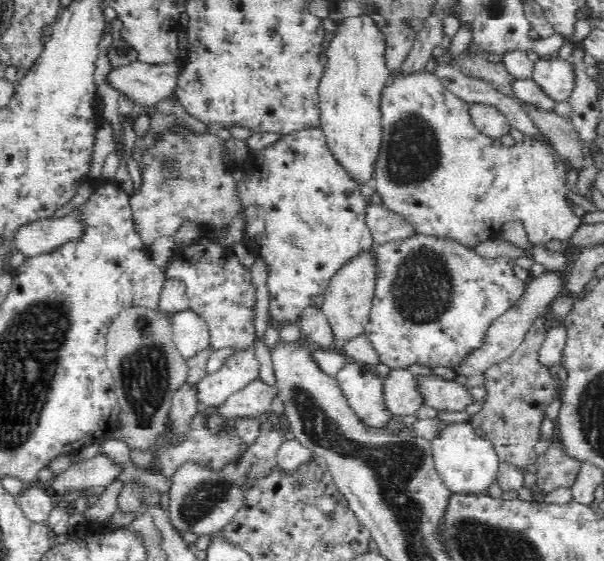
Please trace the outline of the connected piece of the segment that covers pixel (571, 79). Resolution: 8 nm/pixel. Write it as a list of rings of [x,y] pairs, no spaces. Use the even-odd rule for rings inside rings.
[[[558,55],[549,57],[549,59],[539,57],[534,62],[532,80],[537,82],[537,85],[540,85],[547,95],[553,97],[558,102],[568,101],[575,87],[575,66],[573,66],[571,59],[560,59]]]

